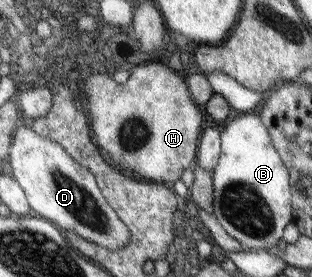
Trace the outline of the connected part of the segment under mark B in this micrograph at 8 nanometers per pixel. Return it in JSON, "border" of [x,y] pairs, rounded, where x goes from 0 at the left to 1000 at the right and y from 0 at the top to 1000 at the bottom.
{"border":[[[788,404],[785,415],[740,437],[708,477],[708,560],[679,625],[683,639],[683,776],[718,830],[769,874],[782,903],[833,903],[888,888],[904,863],[910,823],[939,798],[926,625],[904,588],[897,560],[872,523],[859,462],[843,433]]]}

